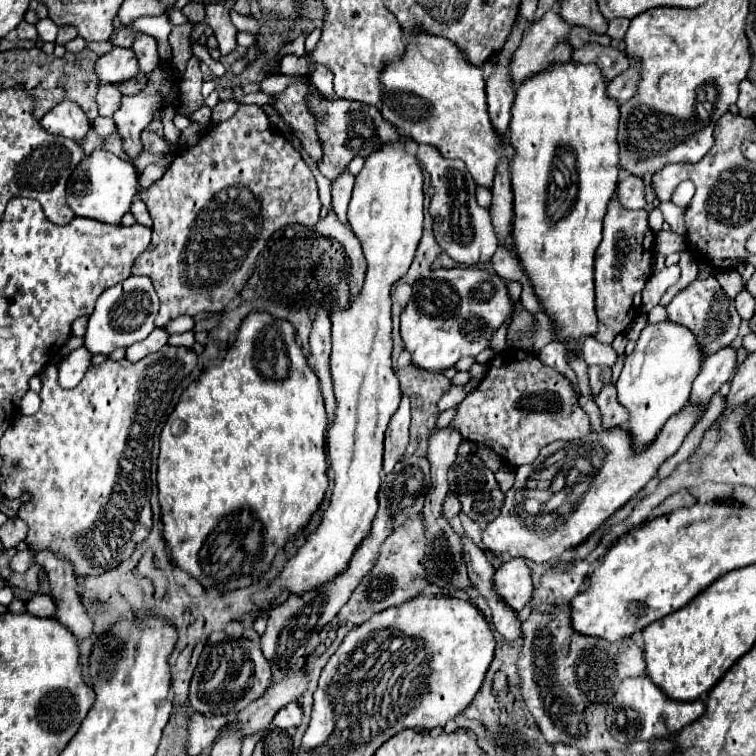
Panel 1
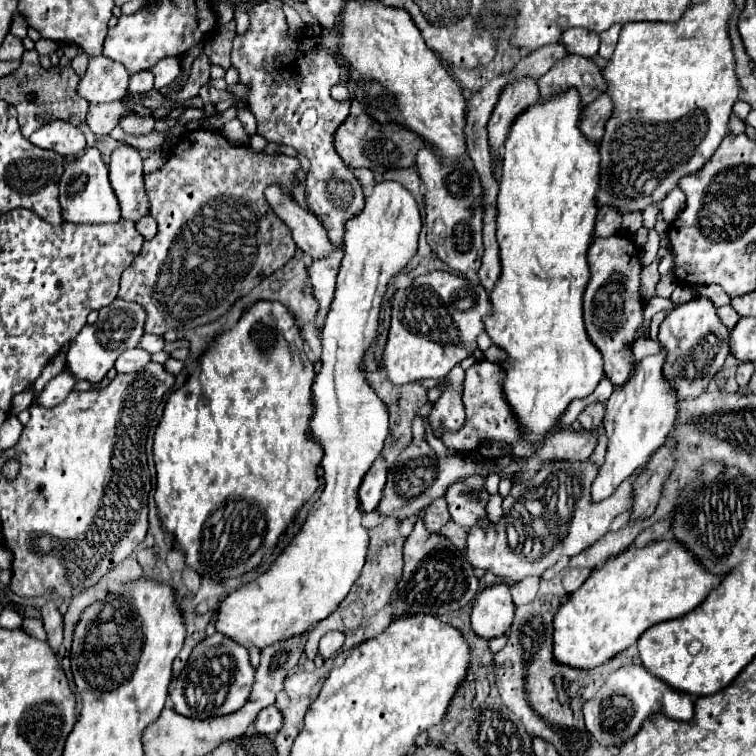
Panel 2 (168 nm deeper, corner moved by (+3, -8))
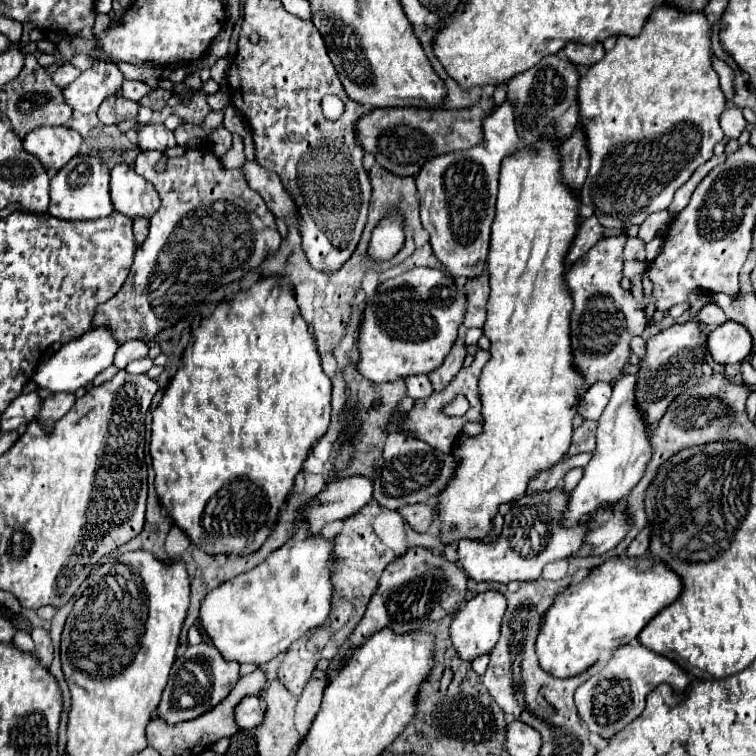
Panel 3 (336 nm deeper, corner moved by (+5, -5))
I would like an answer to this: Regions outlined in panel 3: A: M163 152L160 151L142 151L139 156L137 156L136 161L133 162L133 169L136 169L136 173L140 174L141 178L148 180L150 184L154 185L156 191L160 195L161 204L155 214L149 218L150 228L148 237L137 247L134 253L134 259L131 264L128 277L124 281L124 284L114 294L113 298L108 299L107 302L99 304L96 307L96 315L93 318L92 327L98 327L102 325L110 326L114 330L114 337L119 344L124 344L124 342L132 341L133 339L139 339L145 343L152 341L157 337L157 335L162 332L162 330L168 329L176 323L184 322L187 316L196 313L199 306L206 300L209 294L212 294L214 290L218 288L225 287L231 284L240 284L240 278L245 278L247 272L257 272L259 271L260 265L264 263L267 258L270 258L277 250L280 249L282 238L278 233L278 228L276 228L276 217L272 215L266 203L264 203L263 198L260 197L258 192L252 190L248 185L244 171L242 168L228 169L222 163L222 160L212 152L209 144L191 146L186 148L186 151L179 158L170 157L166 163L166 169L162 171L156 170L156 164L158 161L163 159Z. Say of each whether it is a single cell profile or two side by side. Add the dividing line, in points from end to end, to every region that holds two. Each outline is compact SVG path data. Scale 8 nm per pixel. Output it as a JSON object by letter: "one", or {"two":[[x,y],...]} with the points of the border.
{"A":"one"}

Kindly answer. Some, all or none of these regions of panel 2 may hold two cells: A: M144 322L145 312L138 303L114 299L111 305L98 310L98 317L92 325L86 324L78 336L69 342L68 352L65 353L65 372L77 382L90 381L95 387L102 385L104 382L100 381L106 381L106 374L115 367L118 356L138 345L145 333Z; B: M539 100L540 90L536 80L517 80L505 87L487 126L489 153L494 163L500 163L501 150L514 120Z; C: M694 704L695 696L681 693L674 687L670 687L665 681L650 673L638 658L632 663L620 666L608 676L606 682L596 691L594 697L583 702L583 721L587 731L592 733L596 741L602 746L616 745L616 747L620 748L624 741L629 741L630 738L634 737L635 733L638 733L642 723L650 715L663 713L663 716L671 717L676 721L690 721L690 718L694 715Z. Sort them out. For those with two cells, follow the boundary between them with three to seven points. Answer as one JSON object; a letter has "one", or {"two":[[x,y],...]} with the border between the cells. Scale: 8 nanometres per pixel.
{"A":"one","B":"one","C":"one"}

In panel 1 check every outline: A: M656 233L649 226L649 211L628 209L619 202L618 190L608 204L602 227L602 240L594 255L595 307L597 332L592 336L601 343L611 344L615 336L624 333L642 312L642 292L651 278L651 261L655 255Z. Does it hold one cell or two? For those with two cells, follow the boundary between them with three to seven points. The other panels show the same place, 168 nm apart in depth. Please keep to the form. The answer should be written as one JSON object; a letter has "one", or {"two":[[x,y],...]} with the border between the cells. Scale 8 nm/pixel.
{"A":"one"}

